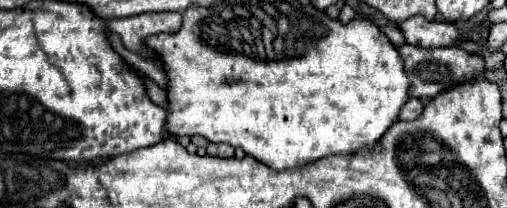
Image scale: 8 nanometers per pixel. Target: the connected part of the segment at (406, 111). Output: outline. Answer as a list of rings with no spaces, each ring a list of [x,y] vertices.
[[[412,98],[400,112],[400,120],[416,120],[424,112],[424,104],[420,98]]]

